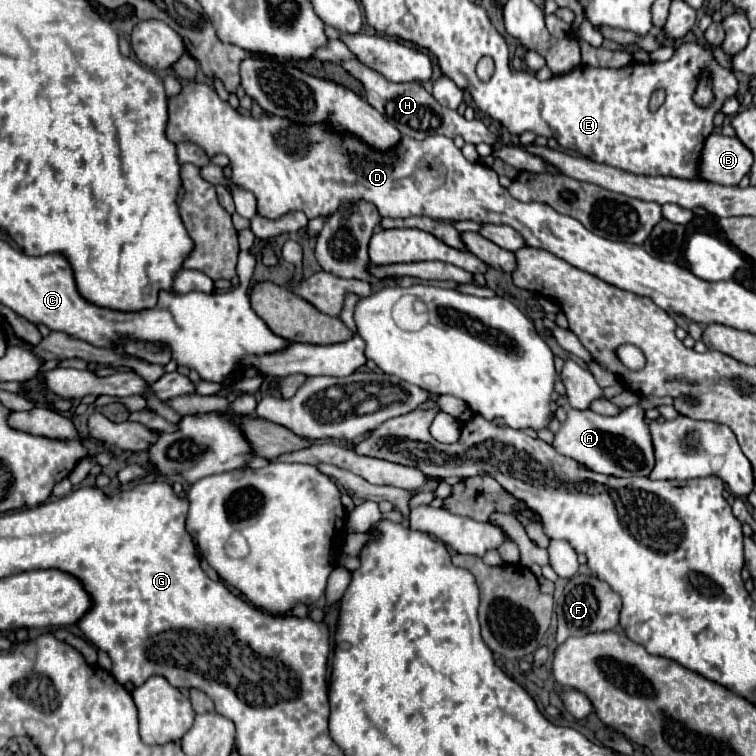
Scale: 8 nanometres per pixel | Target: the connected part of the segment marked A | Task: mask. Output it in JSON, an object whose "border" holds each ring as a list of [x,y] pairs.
{"border":[[[635,404],[625,408],[619,416],[601,416],[591,410],[567,410],[567,420],[561,424],[561,430],[555,434],[553,448],[569,456],[593,472],[609,474],[617,478],[629,476],[649,476],[655,468],[655,450],[649,426],[645,424],[645,410]]]}

